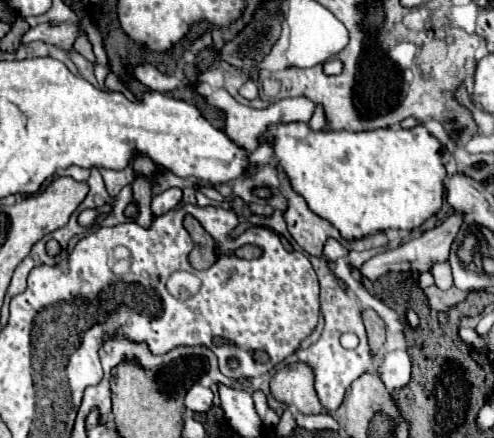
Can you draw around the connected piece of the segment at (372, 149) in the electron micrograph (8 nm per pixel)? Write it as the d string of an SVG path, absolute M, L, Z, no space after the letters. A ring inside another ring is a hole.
M303 122L281 124L269 128L263 138L273 138L277 162L285 168L295 192L299 192L309 208L333 224L345 240L361 240L365 236L399 228L413 230L419 228L425 220L435 216L443 206L445 178L447 168L443 162L443 152L447 150L445 142L431 134L425 124L417 124L411 130L405 128L385 128L373 132L313 132Z

